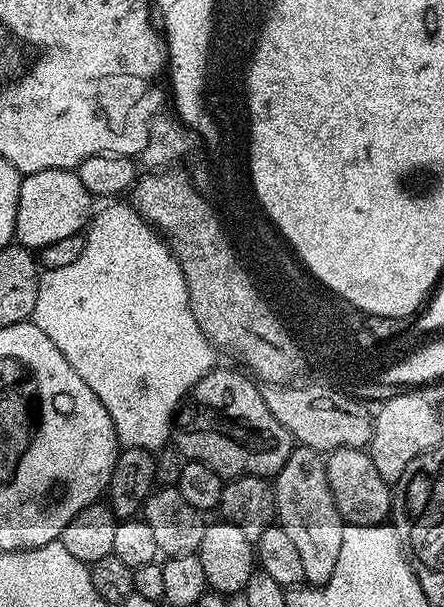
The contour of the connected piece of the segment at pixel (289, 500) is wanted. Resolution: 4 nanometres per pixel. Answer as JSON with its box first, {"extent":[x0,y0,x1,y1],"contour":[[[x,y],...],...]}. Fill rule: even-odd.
{"extent":[273,447,345,586],"contour":[[[292,447],[285,466],[274,477],[273,487],[275,515],[301,553],[304,581],[311,586],[327,584],[333,578],[333,570],[340,557],[345,521],[335,505],[324,457],[313,448]]]}

